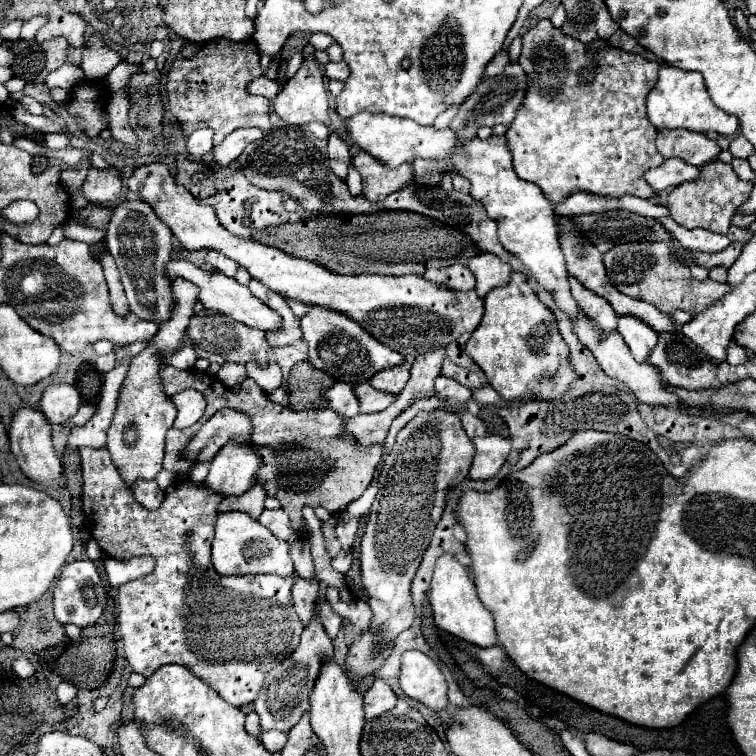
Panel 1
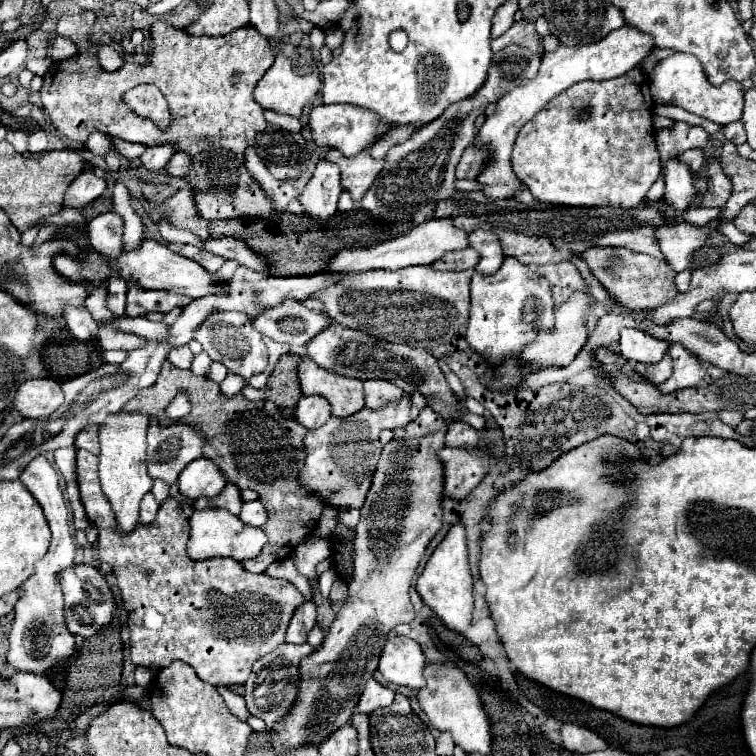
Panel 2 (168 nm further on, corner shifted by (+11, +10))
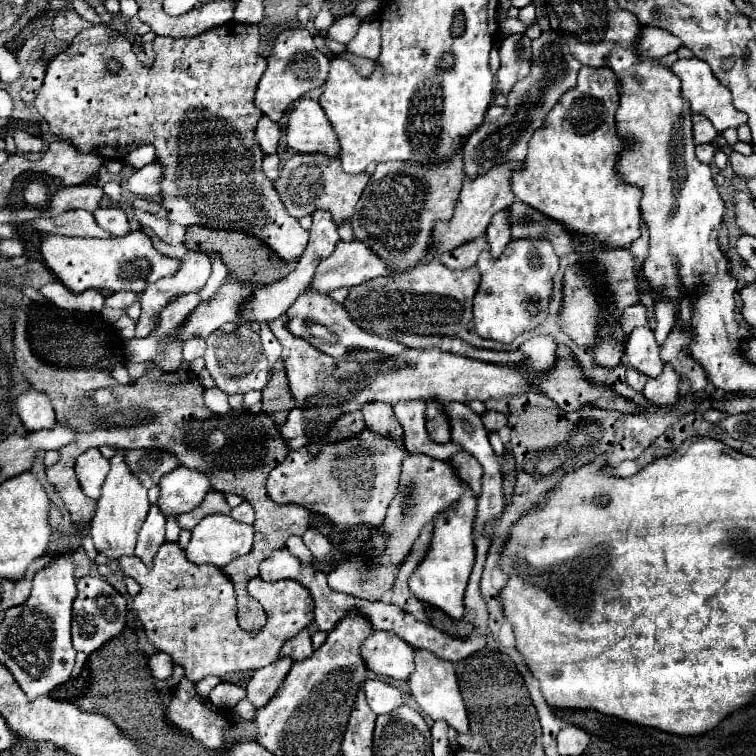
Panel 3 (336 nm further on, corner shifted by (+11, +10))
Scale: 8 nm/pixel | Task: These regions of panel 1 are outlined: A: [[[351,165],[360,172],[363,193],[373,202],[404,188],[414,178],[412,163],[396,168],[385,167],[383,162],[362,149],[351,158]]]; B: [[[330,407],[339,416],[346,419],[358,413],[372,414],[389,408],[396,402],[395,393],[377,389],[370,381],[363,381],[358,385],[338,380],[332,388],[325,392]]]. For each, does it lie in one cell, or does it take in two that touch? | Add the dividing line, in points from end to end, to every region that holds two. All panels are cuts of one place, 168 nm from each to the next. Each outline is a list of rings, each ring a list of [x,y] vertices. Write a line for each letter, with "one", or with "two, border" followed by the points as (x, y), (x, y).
A: one
B: two, border (355, 385), (354, 390), (359, 401), (360, 412)

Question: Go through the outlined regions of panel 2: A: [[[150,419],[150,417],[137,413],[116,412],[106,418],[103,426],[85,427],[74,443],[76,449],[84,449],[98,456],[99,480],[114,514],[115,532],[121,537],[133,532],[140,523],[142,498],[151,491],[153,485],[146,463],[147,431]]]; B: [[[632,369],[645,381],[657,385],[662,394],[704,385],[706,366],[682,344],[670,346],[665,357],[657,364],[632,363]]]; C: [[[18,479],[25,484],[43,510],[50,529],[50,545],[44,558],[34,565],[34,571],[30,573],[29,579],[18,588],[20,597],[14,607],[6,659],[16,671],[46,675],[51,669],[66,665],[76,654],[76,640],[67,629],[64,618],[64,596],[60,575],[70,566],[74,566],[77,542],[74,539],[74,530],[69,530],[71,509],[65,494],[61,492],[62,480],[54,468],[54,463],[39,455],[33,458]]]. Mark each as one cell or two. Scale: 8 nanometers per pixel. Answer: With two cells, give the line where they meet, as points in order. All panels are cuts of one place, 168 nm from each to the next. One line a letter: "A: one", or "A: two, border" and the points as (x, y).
A: two, border (98, 427), (99, 442), (98, 456)
B: two, border (668, 353), (672, 370), (669, 376), (657, 385)
C: one

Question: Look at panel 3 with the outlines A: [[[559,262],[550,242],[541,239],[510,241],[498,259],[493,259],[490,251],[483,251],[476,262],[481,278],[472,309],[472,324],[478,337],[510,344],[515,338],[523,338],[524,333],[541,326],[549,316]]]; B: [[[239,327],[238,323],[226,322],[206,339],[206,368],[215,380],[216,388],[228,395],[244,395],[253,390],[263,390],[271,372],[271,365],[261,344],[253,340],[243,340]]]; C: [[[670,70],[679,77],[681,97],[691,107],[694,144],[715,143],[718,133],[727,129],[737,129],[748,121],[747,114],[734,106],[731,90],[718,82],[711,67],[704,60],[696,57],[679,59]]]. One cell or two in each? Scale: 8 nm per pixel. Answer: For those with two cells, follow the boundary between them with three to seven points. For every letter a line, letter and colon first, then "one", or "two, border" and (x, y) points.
A: one
B: one
C: two, border (692, 113), (704, 115), (717, 133)

